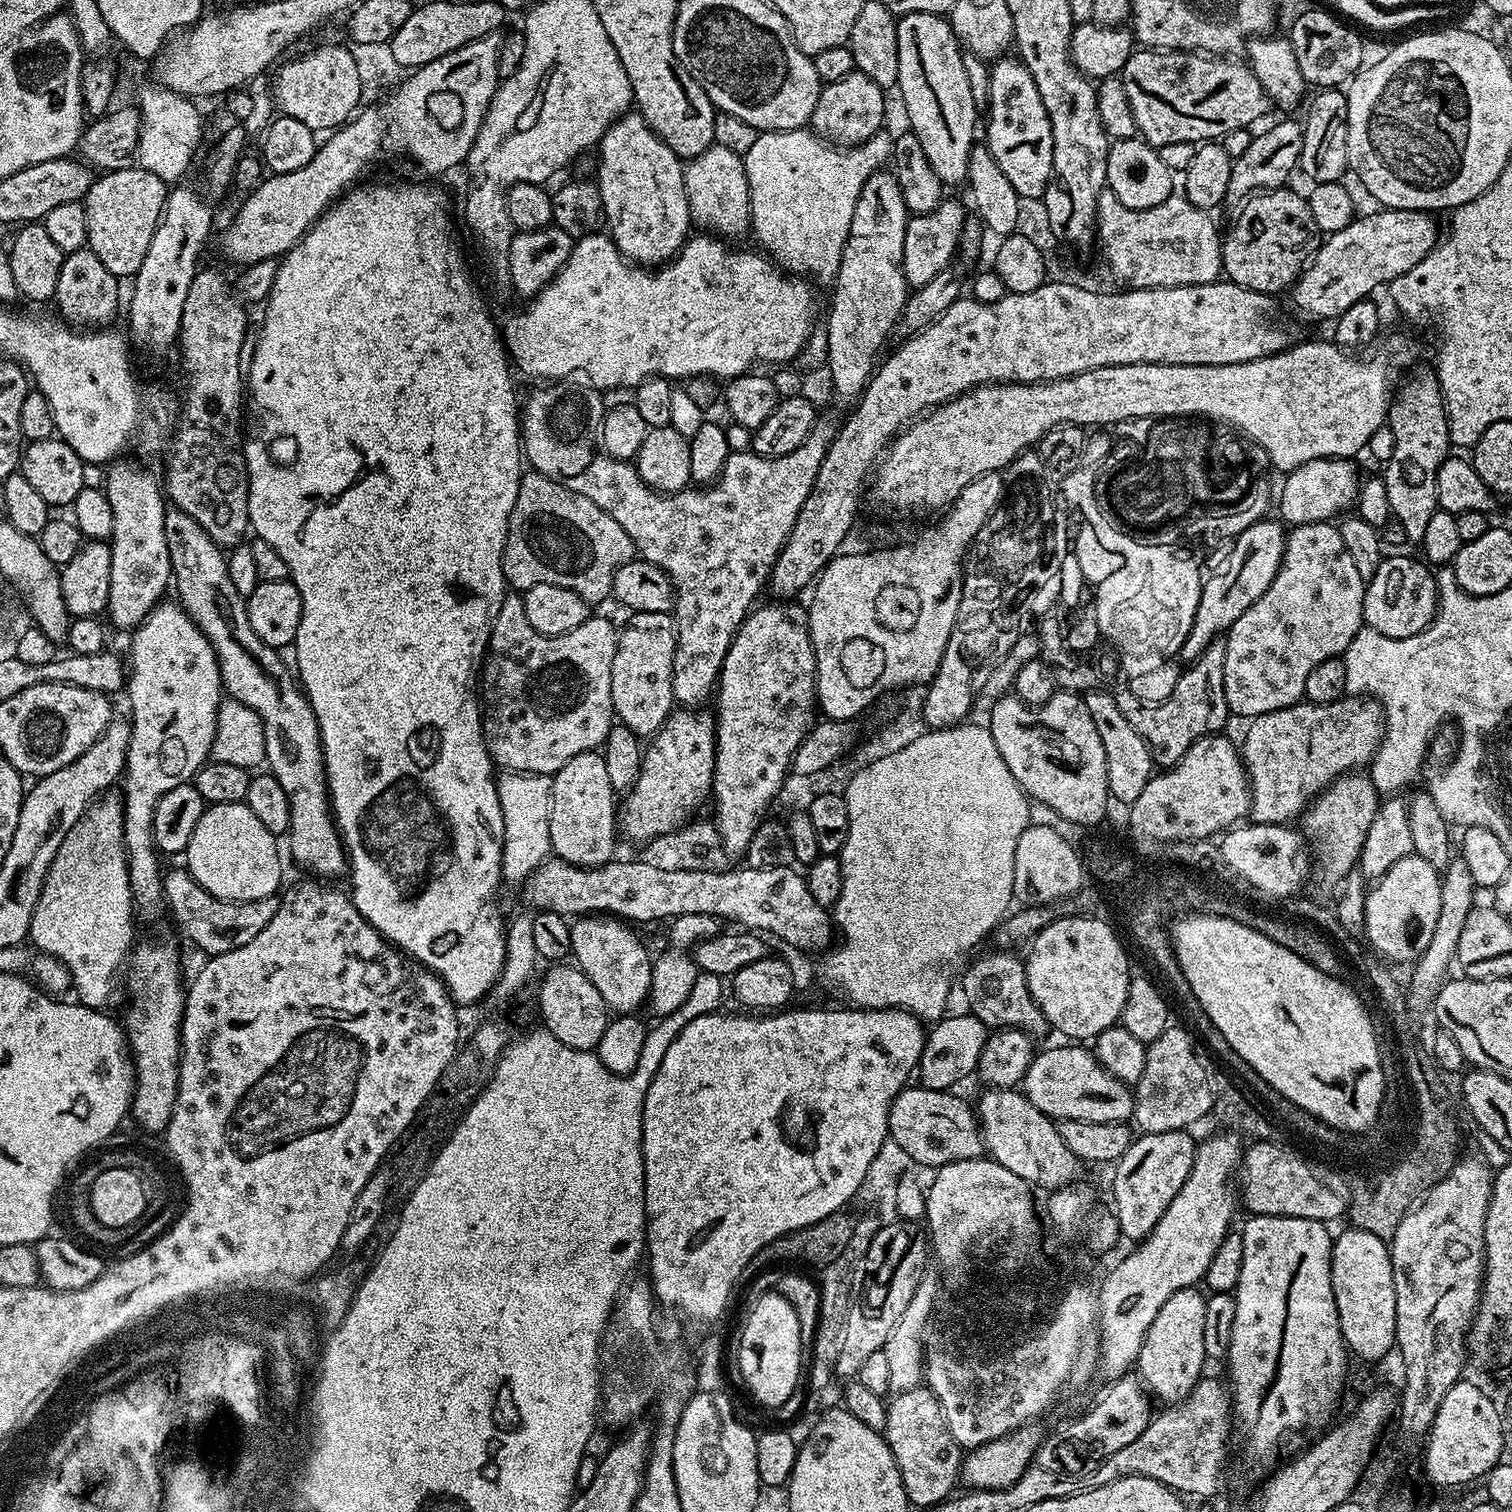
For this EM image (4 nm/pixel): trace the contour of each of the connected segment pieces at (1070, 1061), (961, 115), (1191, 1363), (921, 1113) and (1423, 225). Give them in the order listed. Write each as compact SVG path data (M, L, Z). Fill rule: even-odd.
M1060 1042L1057 1048L1037 1051L1032 1057L1022 1081L1024 1097L1051 1120L1077 1120L1078 1122L1128 1122L1136 1105L1129 1085L1114 1078L1098 1062L1095 1051L1076 1042Z
M906 14L897 19L896 29L898 93L904 99L907 127L922 142L922 150L940 183L963 185L968 178L968 155L977 136L976 96L964 65L962 45L943 15Z
M1196 1286L1183 1288L1166 1298L1162 1310L1158 1310L1154 1322L1150 1322L1150 1330L1146 1330L1142 1350L1134 1365L1145 1389L1157 1401L1164 1400L1165 1405L1184 1400L1186 1394L1190 1394L1190 1390L1194 1390L1194 1386L1205 1375L1202 1333L1206 1327L1206 1296L1200 1290Z
M906 1086L892 1100L888 1115L890 1139L902 1146L913 1165L925 1164L929 1170L959 1160L975 1160L985 1155L975 1107L955 1091L939 1092L923 1086Z
M1401 208L1376 211L1380 212L1361 215L1346 230L1331 233L1316 249L1308 267L1290 289L1292 304L1302 315L1335 321L1354 302L1371 297L1379 284L1387 286L1394 278L1414 270L1434 250L1438 243L1435 215Z

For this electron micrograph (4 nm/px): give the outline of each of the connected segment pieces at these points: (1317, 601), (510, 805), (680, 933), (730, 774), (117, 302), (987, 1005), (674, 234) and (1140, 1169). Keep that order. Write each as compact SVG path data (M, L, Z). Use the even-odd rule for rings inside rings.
M1335 523L1302 524L1293 527L1287 533L1284 541L1284 557L1278 566L1278 574L1274 574L1274 582L1270 582L1270 586L1266 586L1266 594L1262 594L1262 598L1258 598L1258 602L1254 602L1254 606L1250 606L1250 610L1246 610L1246 614L1242 614L1242 618L1238 618L1238 622L1234 622L1228 627L1226 639L1224 640L1226 646L1224 693L1226 694L1229 713L1233 717L1245 716L1245 718L1251 718L1262 714L1270 714L1274 710L1282 710L1292 704L1301 703L1304 700L1306 678L1314 670L1314 666L1322 666L1322 662L1343 657L1344 651L1350 646L1350 642L1354 642L1354 634L1358 634L1358 630L1365 627L1365 587L1366 581L1362 578L1362 574L1358 574L1358 569L1354 566L1354 558L1350 558L1350 553L1346 551L1346 545L1342 543L1342 534Z
M501 771L496 776L498 802L502 806L504 845L502 846L502 876L517 886L523 885L528 877L549 859L552 852L550 842L550 798L552 777L539 776L533 772Z
M686 914L675 917L670 923L668 940L672 947L653 959L651 989L648 991L648 1008L658 1018L669 1016L678 1010L690 996L694 982L700 975L699 968L690 951L702 940L708 940L721 931L722 922L719 917L704 914Z
M772 602L776 604L764 604L753 607L748 613L744 623L736 631L736 637L732 639L730 650L724 659L724 665L720 671L720 679L718 681L718 700L720 696L720 712L715 713L716 717L716 773L712 779L711 795L716 796L716 818L714 817L714 825L719 836L719 843L722 848L729 852L732 856L743 857L750 846L750 838L754 838L754 834L758 830L758 826L765 819L768 807L772 804L772 799L780 792L780 787L784 784L784 779L789 779L792 759L798 750L798 746L802 742L802 738L806 738L806 734L812 725L818 720L818 701L816 699L816 655L812 649L812 639L810 638L810 630L808 629L808 614L805 605L800 602Z
M85 246L67 253L62 262L62 274L58 274L58 290L54 297L55 311L67 323L80 330L100 330L116 316L116 311L121 311L122 296L120 300L121 281L106 266L102 266L98 254Z
M996 950L1000 952L988 952L985 956L980 956L964 972L964 1000L968 1003L967 1011L978 1017L989 1030L999 1030L1002 1028L1013 1028L1019 1032L1024 1032L1027 1036L1039 1038L1050 1032L1048 1020L1042 1014L1038 1002L1030 994L1030 986L1026 982L1026 970L1024 960L1016 957L1012 950Z
M636 110L625 112L610 125L600 140L599 152L600 165L595 175L602 194L604 224L621 256L637 266L659 266L673 259L690 236L688 195L684 189L684 164L681 157L676 156L668 143L658 138L658 134L654 134L652 127Z
M1188 1130L1163 1132L1162 1134L1145 1132L1137 1135L1133 1139L1132 1145L1126 1150L1126 1154L1122 1154L1122 1158L1116 1161L1114 1165L1116 1173L1112 1176L1113 1206L1111 1205L1111 1207L1120 1224L1120 1235L1125 1241L1128 1239L1132 1240L1131 1242L1139 1242L1148 1237L1150 1230L1154 1230L1154 1226L1162 1218L1162 1214L1166 1214L1170 1202L1174 1202L1174 1194L1178 1194L1178 1190L1182 1190L1182 1182L1186 1182L1186 1178L1194 1166L1198 1147L1197 1141L1195 1139L1192 1141L1192 1134Z

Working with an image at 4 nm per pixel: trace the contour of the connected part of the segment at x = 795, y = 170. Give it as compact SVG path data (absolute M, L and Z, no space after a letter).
M807 127L781 132L761 131L754 138L754 146L750 146L743 157L752 211L750 232L761 244L757 245L783 271L813 281L821 280L825 286L835 281L842 250L850 234L850 218L854 218L854 206L858 206L858 194L862 194L862 186L866 186L872 173L881 171L889 163L893 137L886 133L881 130L859 146L840 147L820 139Z

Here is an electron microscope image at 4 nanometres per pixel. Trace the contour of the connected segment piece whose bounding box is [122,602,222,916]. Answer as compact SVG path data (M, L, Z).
M168 603L157 604L131 633L132 664L130 660L130 671L126 676L128 704L132 707L132 736L129 738L127 767L122 775L125 792L125 796L122 796L124 847L128 854L128 881L132 887L134 908L139 915L141 912L144 916L156 916L166 908L164 878L159 860L161 857L152 837L156 803L162 794L174 790L174 786L189 783L204 767L216 737L216 719L222 699L219 662L211 642L179 603Z

